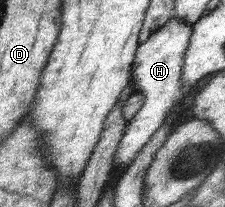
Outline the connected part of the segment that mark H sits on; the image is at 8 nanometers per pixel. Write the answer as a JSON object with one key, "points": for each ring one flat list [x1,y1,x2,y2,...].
{"points":[[172,18,166,25,151,34,146,42,140,43,137,49,137,60,133,68,134,83,132,88,138,94,144,95,142,108,128,120,124,134,120,139,115,157,115,168,112,172,112,180,116,178,132,164,137,154,145,148,153,134,164,124,167,114,173,106,183,99,181,74,185,66,185,54,189,48,189,41,193,34,193,24,182,22,178,18]]}

